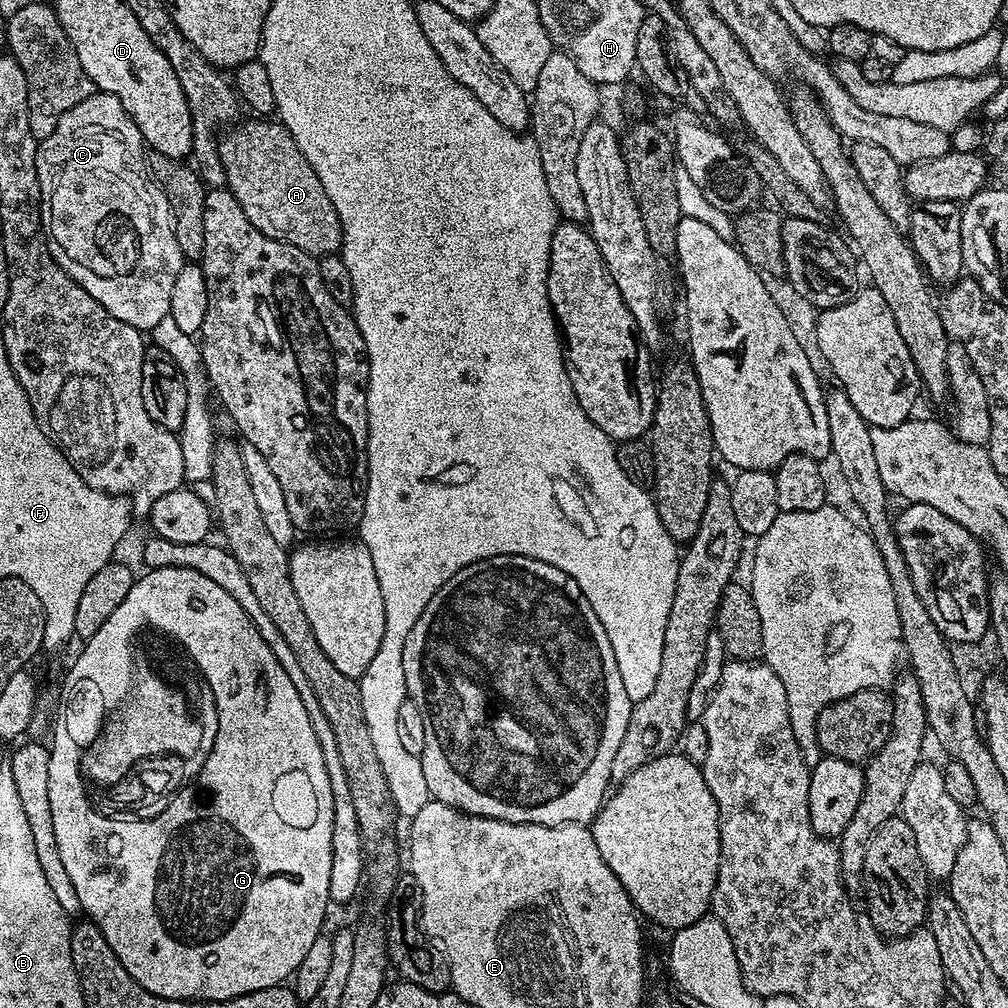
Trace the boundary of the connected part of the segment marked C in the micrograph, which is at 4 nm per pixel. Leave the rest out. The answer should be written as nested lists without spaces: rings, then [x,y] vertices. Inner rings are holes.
[[[96,90],[90,98],[86,98],[86,102],[78,102],[78,106],[66,110],[66,114],[58,118],[54,134],[39,141],[36,150],[36,169],[40,183],[40,221],[44,223],[44,237],[48,240],[48,252],[54,258],[54,262],[58,262],[58,266],[62,266],[62,270],[66,270],[66,274],[70,274],[70,278],[74,278],[74,282],[78,282],[78,286],[82,286],[82,290],[86,290],[86,294],[94,298],[94,302],[106,306],[106,310],[110,310],[114,318],[134,326],[141,334],[151,333],[152,328],[158,326],[158,322],[162,322],[162,318],[170,316],[170,293],[178,278],[178,270],[184,268],[186,261],[182,250],[178,250],[178,238],[174,238],[170,202],[166,194],[159,191],[150,179],[144,139],[133,124],[130,114],[126,114],[122,102],[118,102],[114,94]]]

